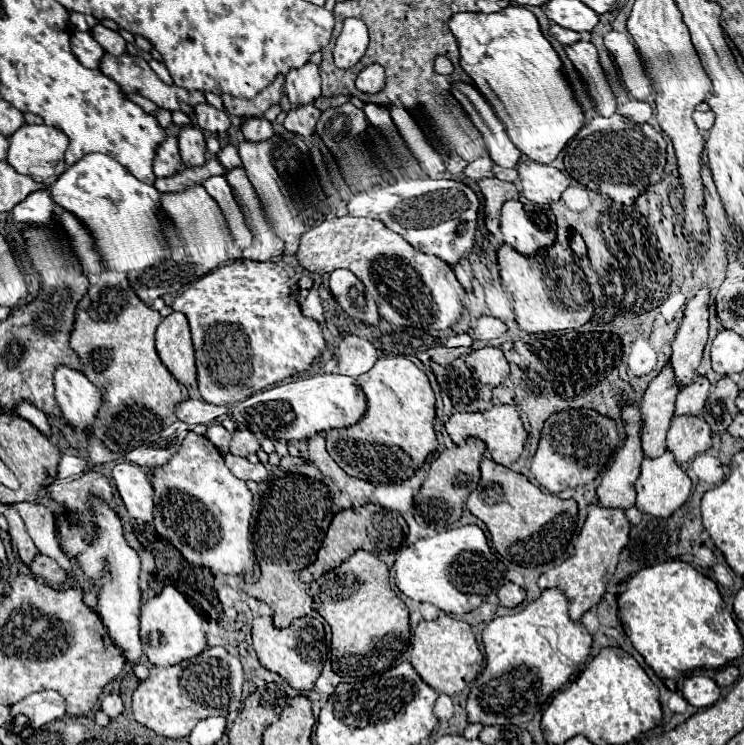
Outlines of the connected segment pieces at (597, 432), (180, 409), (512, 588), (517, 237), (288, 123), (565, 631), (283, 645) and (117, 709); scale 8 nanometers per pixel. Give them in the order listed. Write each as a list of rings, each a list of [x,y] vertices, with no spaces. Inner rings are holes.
[[[595,410],[557,412],[543,426],[539,448],[531,462],[531,472],[535,480],[551,494],[559,494],[565,488],[589,484],[609,462],[613,450],[617,448],[617,442],[619,434],[607,416]]]
[[[185,400],[181,404],[177,404],[175,414],[179,420],[187,422],[187,424],[207,424],[211,420],[215,420],[217,416],[225,414],[229,408],[227,406],[215,406],[203,400]]]
[[[507,582],[505,586],[499,588],[497,598],[499,598],[499,604],[501,604],[501,606],[515,608],[515,606],[519,606],[519,604],[523,602],[523,598],[525,598],[525,590],[523,590],[521,586],[513,584],[513,582]]]
[[[505,202],[499,224],[505,244],[525,256],[533,256],[537,250],[553,246],[557,240],[557,222],[553,212],[533,202]]]
[[[305,104],[295,110],[289,110],[283,126],[293,134],[311,136],[311,134],[315,134],[315,126],[317,126],[319,116],[321,116],[321,110],[317,110],[313,104]]]
[[[559,588],[543,590],[537,600],[529,602],[517,614],[491,620],[483,630],[487,666],[485,666],[483,674],[473,682],[471,694],[467,700],[469,722],[481,722],[485,726],[517,724],[517,726],[525,728],[529,724],[529,720],[543,708],[543,704],[549,700],[549,696],[553,692],[557,692],[559,688],[563,688],[567,684],[569,676],[587,660],[591,642],[593,642],[591,632],[581,622],[571,620],[569,610],[567,610],[567,598]]]
[[[259,616],[253,620],[253,646],[257,650],[259,662],[271,670],[277,672],[283,680],[289,682],[291,688],[305,692],[311,690],[315,680],[321,674],[327,646],[325,646],[325,632],[323,624],[315,618],[299,618],[293,620],[289,628],[275,628],[271,616]]]
[[[105,696],[101,708],[109,718],[117,718],[123,712],[123,700],[119,696]]]

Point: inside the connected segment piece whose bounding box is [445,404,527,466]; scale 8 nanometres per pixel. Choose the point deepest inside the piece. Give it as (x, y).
(500, 428)

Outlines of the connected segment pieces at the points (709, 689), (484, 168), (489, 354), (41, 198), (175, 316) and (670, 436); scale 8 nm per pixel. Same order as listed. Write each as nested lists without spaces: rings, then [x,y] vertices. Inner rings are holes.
[[[693,674],[685,680],[683,696],[689,704],[693,704],[697,708],[707,708],[707,706],[715,704],[715,700],[721,696],[721,688],[717,686],[717,682],[713,678]]]
[[[483,156],[483,158],[477,158],[477,160],[473,160],[473,162],[467,164],[465,176],[471,178],[471,180],[481,180],[481,178],[493,176],[491,168],[493,168],[493,160],[489,156]]]
[[[479,348],[465,356],[465,364],[477,380],[487,386],[499,386],[509,376],[509,364],[499,348]]]
[[[47,188],[37,190],[25,198],[25,202],[19,202],[11,212],[17,222],[23,224],[47,224],[53,216],[53,198]]]
[[[171,312],[157,328],[155,348],[165,368],[185,388],[197,388],[197,368],[185,314]]]
[[[675,416],[667,432],[667,448],[675,454],[679,464],[685,464],[693,456],[707,452],[711,448],[709,424],[703,420],[703,416]]]

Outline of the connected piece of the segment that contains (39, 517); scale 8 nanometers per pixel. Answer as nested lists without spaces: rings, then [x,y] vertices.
[[[21,502],[21,504],[15,504],[15,508],[19,510],[19,514],[27,526],[27,532],[29,532],[31,540],[35,542],[37,550],[41,554],[47,554],[53,560],[57,560],[69,576],[75,576],[69,558],[61,552],[61,548],[57,544],[53,512],[49,508],[45,508],[43,504],[37,504],[37,502]]]

